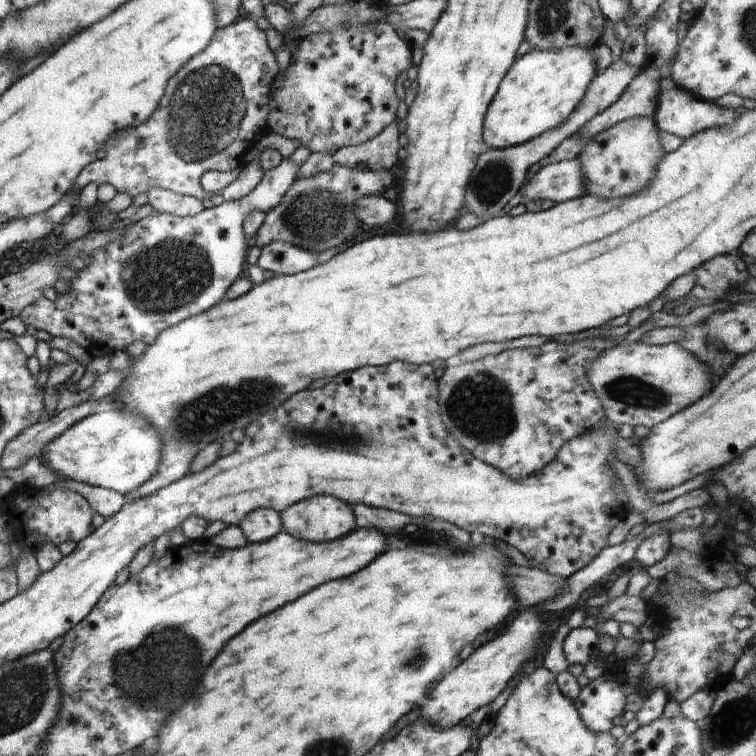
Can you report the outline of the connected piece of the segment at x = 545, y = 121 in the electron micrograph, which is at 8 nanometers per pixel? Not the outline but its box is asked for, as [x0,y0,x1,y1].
[484,49,596,149]

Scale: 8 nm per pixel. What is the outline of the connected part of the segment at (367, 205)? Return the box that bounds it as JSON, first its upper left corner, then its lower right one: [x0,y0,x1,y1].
[356,196,398,228]

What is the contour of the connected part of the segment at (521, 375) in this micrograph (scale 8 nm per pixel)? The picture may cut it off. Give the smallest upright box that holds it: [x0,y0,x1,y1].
[437,336,617,482]

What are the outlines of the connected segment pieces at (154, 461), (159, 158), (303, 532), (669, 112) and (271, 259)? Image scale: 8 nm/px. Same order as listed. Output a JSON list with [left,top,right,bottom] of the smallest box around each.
[[37,401,163,497],[72,18,278,210],[280,495,358,542],[653,88,736,140],[256,240,320,275]]

